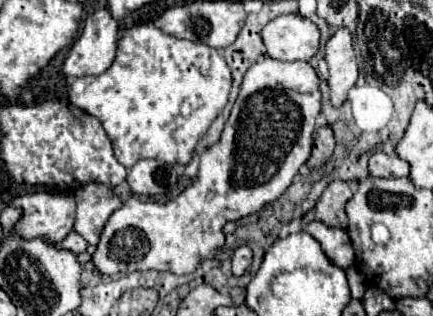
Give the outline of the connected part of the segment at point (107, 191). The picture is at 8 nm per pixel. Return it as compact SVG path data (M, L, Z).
M89 183L89 185L79 187L75 191L75 201L77 201L77 215L75 215L73 229L89 245L97 245L107 219L123 203L113 193L111 187L101 185L101 183Z

